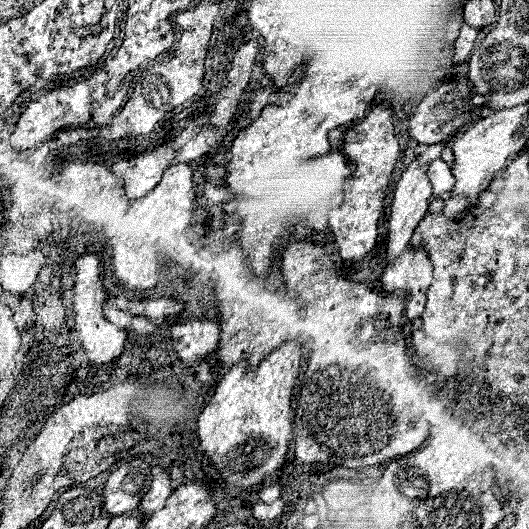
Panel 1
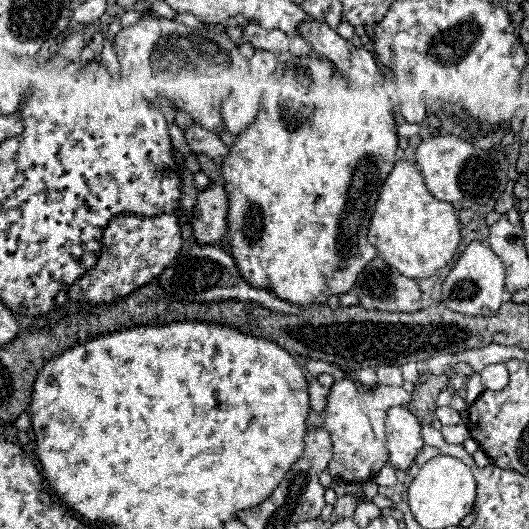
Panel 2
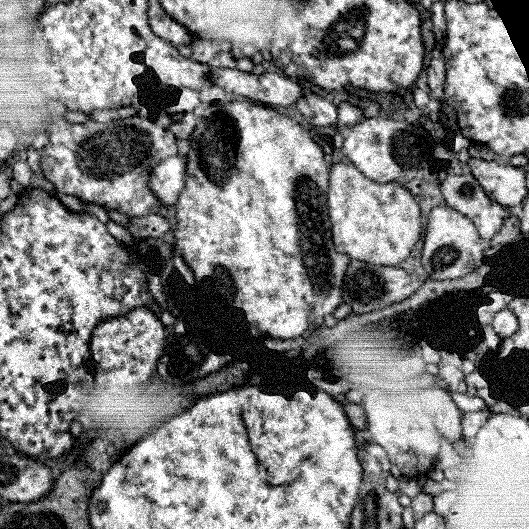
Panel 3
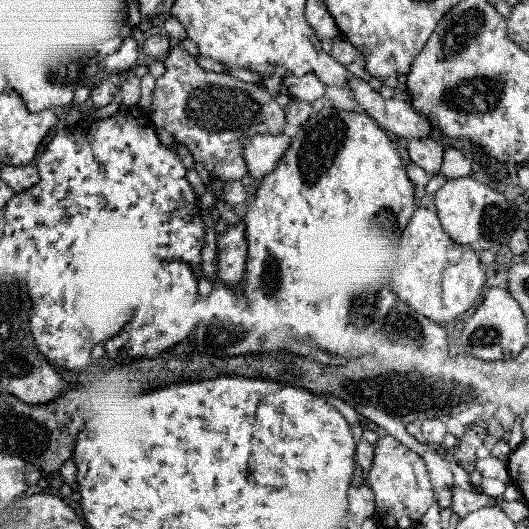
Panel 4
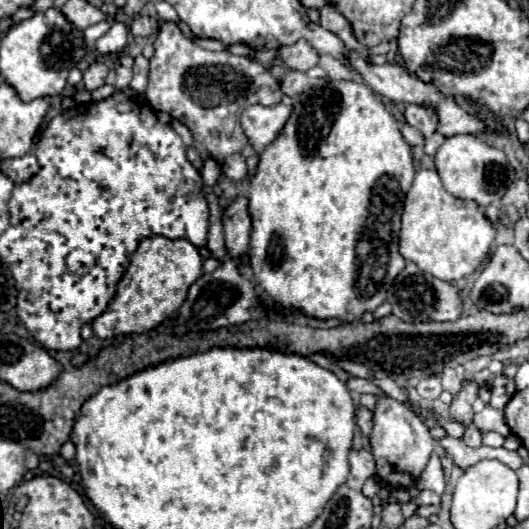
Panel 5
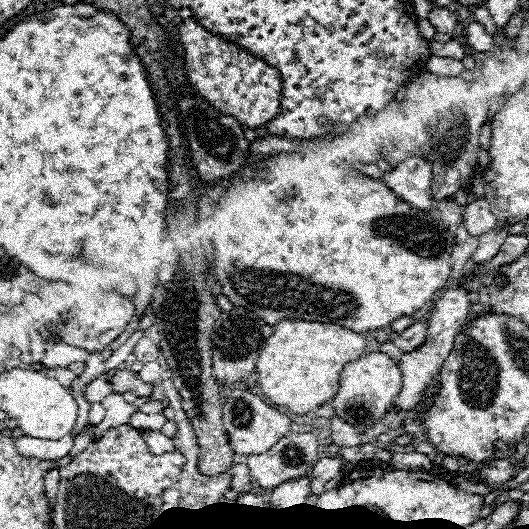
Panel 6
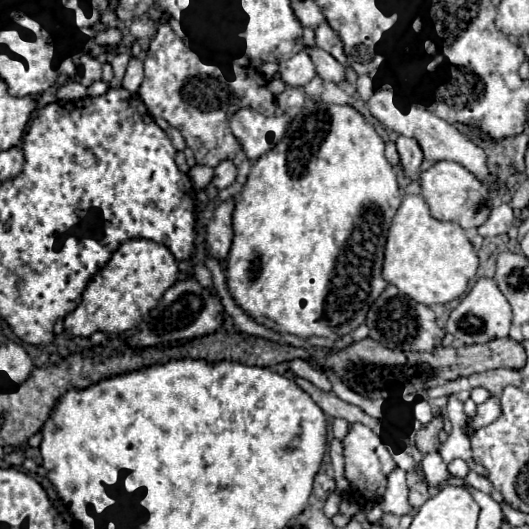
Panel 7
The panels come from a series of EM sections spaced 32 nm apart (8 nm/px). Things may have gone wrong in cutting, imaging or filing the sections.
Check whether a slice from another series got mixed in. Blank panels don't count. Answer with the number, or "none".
1

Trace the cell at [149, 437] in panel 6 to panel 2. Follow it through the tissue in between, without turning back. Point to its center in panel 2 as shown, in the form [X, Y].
[495, 377]

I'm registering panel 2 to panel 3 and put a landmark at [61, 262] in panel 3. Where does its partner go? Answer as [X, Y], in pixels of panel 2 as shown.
[112, 140]

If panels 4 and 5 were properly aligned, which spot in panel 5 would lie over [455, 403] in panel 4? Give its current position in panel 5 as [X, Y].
[448, 359]

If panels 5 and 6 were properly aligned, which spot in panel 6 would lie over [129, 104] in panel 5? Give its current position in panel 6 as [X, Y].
[413, 55]

